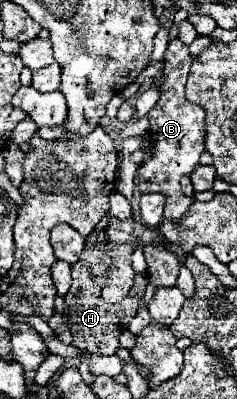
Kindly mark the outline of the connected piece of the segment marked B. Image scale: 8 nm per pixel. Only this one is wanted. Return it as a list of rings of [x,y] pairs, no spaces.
[[[173,38],[167,44],[165,56],[163,56],[163,76],[159,84],[159,100],[151,108],[149,116],[149,132],[147,138],[153,144],[153,156],[149,162],[139,166],[139,190],[145,192],[161,192],[165,194],[165,212],[167,220],[179,220],[189,206],[193,204],[191,198],[183,196],[179,180],[185,174],[191,174],[193,168],[199,164],[201,154],[205,152],[205,112],[197,104],[191,104],[185,98],[185,82],[191,68],[193,56],[189,54],[189,46],[183,44],[179,38]]]

